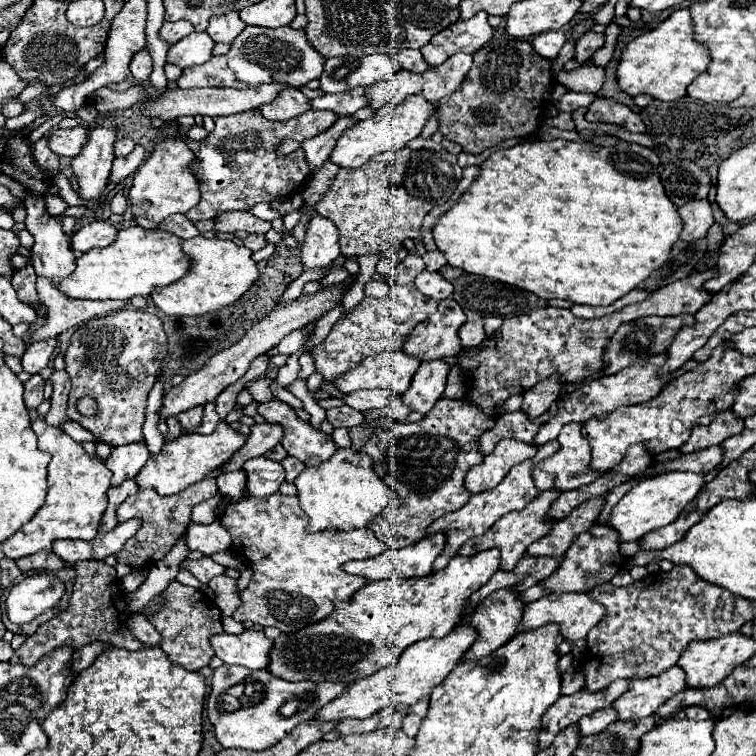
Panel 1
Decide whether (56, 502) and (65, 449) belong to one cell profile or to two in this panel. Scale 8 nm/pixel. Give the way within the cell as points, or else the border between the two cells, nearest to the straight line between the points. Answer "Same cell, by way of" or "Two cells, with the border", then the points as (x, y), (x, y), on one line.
Same cell, by way of (61, 476)

